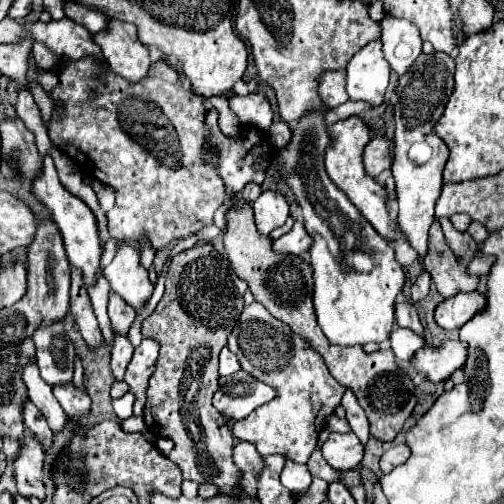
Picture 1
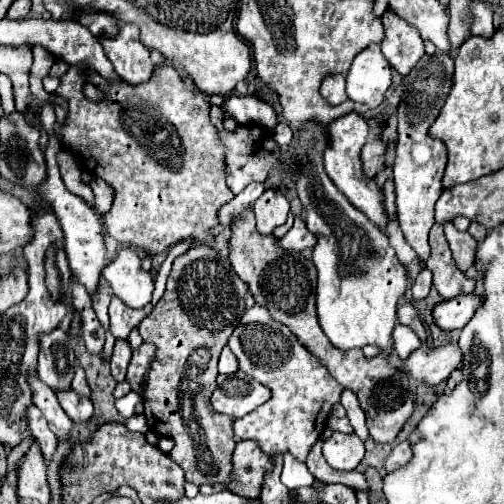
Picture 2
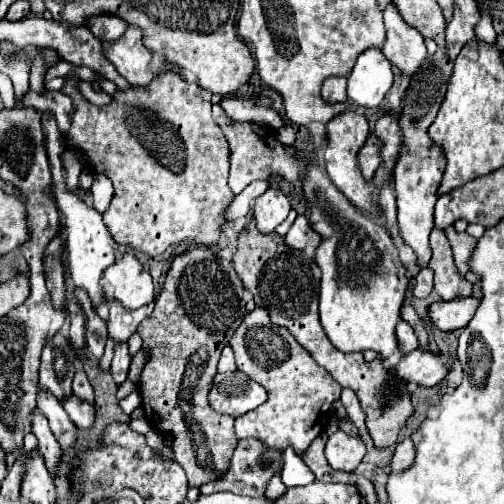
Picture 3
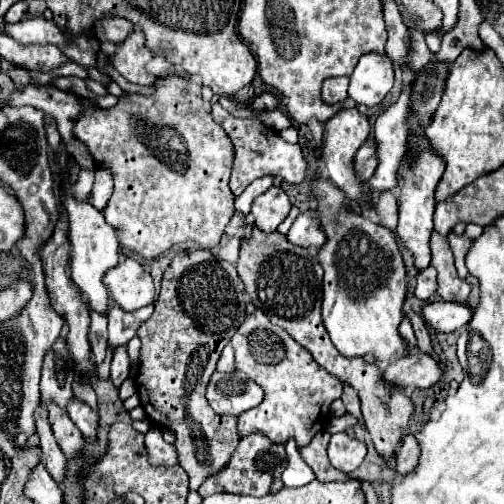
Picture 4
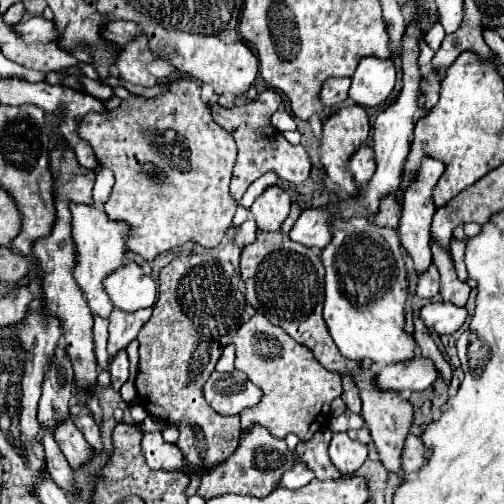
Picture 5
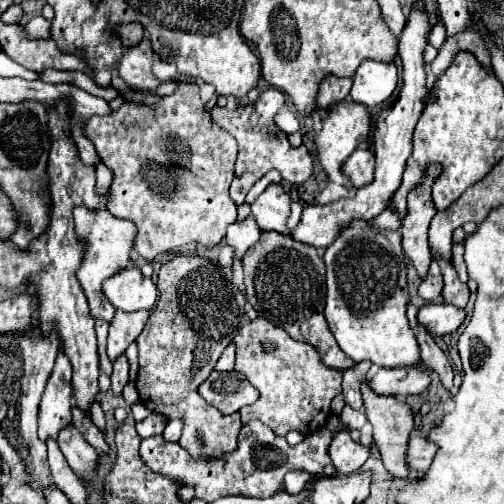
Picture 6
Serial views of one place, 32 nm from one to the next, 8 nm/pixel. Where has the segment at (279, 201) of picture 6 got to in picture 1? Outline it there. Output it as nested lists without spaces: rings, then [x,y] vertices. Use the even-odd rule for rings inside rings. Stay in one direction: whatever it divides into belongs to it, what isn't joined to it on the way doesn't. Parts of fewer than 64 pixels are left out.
[[[266,190],[264,194],[260,194],[252,203],[258,232],[264,234],[264,236],[268,236],[274,228],[282,226],[288,220],[288,216],[290,216],[288,208],[290,206],[288,206],[286,198],[280,192]]]

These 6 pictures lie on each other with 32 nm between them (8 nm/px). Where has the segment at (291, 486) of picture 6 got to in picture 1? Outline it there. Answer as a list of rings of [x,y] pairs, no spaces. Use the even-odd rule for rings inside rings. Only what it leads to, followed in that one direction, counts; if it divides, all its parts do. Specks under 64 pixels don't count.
[[[288,460],[284,470],[282,470],[280,480],[282,480],[282,486],[286,486],[292,494],[300,494],[300,492],[308,490],[308,486],[312,482],[312,476],[310,476],[310,472],[304,464],[292,464]]]

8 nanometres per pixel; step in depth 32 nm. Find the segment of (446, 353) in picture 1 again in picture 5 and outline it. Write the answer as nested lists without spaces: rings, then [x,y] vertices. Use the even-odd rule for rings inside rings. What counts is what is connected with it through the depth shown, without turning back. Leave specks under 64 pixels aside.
[[[416,354],[412,360],[404,360],[400,364],[388,364],[376,374],[378,388],[384,390],[398,390],[398,392],[420,392],[426,390],[436,378],[438,370],[432,360]]]

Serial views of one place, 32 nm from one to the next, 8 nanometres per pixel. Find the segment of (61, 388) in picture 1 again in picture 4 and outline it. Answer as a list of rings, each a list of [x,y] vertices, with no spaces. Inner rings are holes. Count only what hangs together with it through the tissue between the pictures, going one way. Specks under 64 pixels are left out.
[[[76,398],[66,404],[66,412],[68,412],[70,420],[78,426],[78,430],[86,436],[86,440],[94,442],[96,424],[98,424],[98,414],[96,414],[86,402],[80,402],[80,400],[76,400]]]

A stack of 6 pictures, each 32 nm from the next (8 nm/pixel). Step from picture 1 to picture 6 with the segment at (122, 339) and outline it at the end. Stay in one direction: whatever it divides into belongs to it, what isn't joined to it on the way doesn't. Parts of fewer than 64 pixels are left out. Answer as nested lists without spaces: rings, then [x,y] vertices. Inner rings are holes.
[[[126,354],[118,356],[112,366],[114,366],[112,376],[110,376],[110,378],[112,378],[112,392],[114,392],[116,396],[120,396],[124,384],[128,382],[128,358],[126,358]]]

